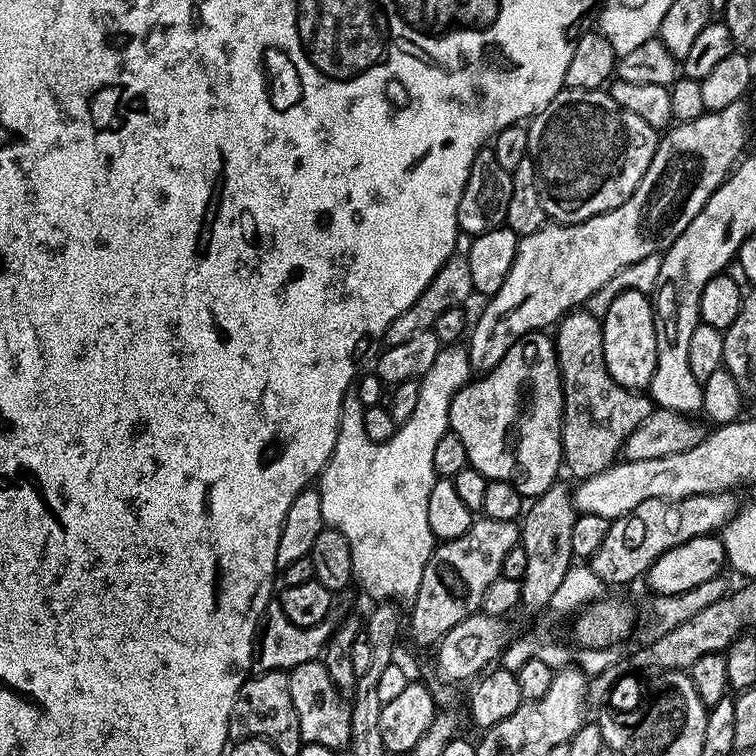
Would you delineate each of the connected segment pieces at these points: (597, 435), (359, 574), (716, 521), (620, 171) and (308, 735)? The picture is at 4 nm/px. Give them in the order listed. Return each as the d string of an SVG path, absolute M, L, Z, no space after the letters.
M573 310L555 325L554 343L556 345L556 366L560 369L562 385L562 403L564 406L564 423L560 425L560 450L562 464L576 475L577 481L588 480L594 474L605 472L617 463L626 438L639 426L651 412L654 405L643 391L623 388L614 378L610 378L602 334L604 325L601 317L591 316L586 310Z
M441 347L438 358L434 358L434 366L430 366L428 373L420 380L418 406L414 406L414 414L410 414L406 423L399 425L396 433L381 444L366 438L366 430L362 426L365 407L360 399L348 394L342 401L338 438L328 464L318 477L322 518L327 527L346 534L346 542L350 542L350 554L354 558L352 575L355 583L360 583L373 596L373 601L411 602L416 599L418 586L422 586L422 570L426 570L426 562L432 557L432 550L438 543L426 518L430 486L434 486L438 478L434 470L434 446L438 446L438 438L450 430L448 415L454 394L468 383L472 375L468 353L463 347Z
M729 490L677 500L646 498L642 506L634 506L634 510L609 523L602 546L598 546L598 550L594 550L590 557L591 570L604 586L628 584L639 576L641 579L647 573L648 567L666 550L674 550L682 546L682 542L690 542L690 538L719 533L738 511L736 494Z
M591 88L560 89L560 93L541 112L531 117L528 129L528 155L536 165L540 197L545 217L557 224L581 224L603 212L622 206L634 194L656 153L658 132L638 114L622 110L607 91Z
M311 660L302 662L302 666L294 666L288 672L288 681L290 698L294 698L294 710L298 710L300 715L304 744L320 744L333 750L347 749L354 739L352 709L345 693L336 687L323 662Z

